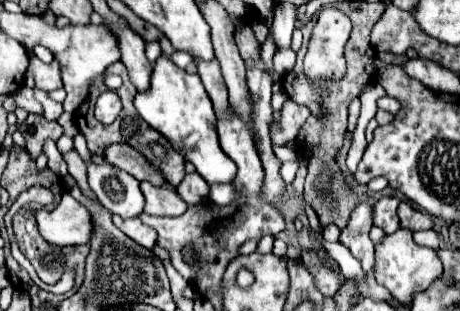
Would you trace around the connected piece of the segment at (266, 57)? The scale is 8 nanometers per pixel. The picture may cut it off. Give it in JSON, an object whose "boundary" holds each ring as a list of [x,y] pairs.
{"boundary":[[[268,36],[266,42],[262,44],[262,60],[264,60],[266,66],[270,68],[270,74],[274,74],[274,78],[278,80],[280,76],[278,76],[278,74],[274,72],[274,68],[272,68],[272,56],[274,56],[274,52],[276,52],[276,50],[274,50],[274,42],[270,42],[270,36]]]}

